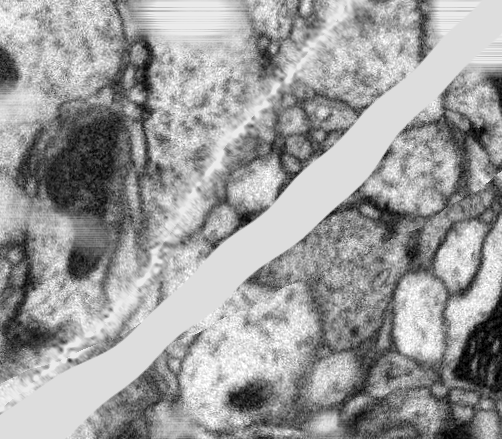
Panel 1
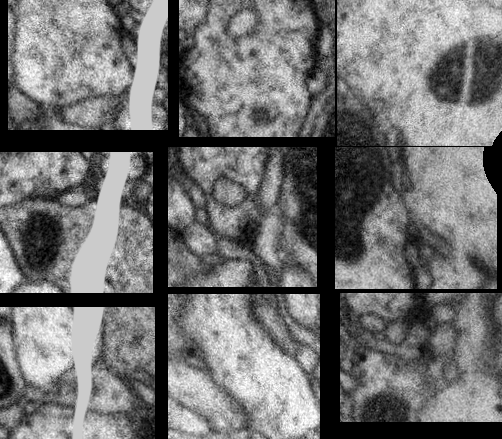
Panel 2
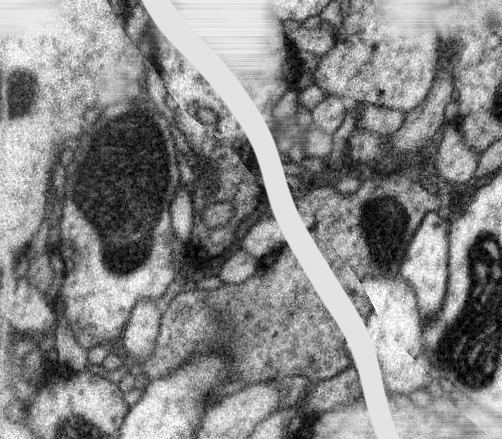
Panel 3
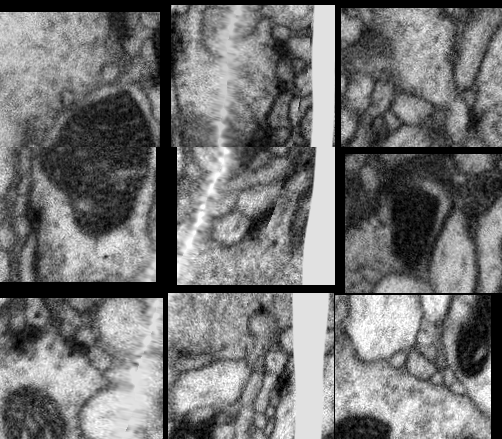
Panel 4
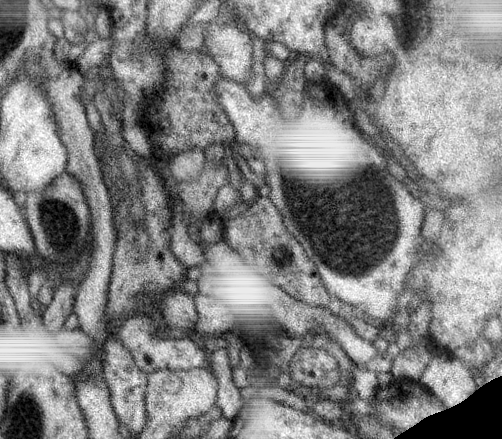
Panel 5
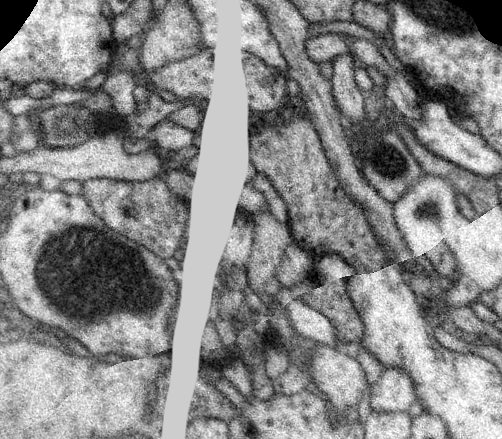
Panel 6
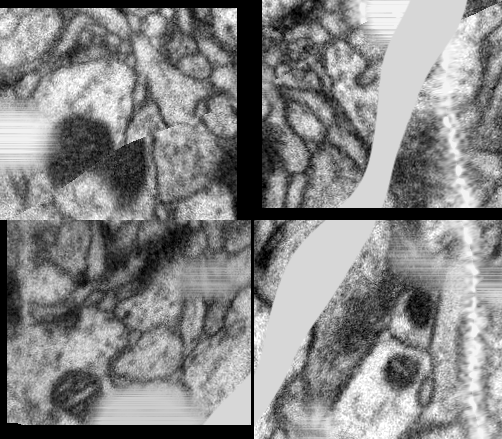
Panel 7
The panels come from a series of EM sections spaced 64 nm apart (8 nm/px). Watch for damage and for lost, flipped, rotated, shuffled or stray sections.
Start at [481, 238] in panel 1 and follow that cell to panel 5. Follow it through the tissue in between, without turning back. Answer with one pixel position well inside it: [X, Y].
[2, 225]

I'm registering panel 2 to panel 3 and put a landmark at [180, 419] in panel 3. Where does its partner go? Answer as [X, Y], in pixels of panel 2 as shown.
[270, 403]

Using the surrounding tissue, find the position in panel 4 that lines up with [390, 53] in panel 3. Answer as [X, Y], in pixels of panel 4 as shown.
[413, 45]

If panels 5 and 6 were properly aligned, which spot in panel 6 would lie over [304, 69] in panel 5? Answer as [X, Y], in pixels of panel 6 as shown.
[253, 379]

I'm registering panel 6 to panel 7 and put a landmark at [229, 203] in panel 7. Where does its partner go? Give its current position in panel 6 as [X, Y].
[243, 217]

